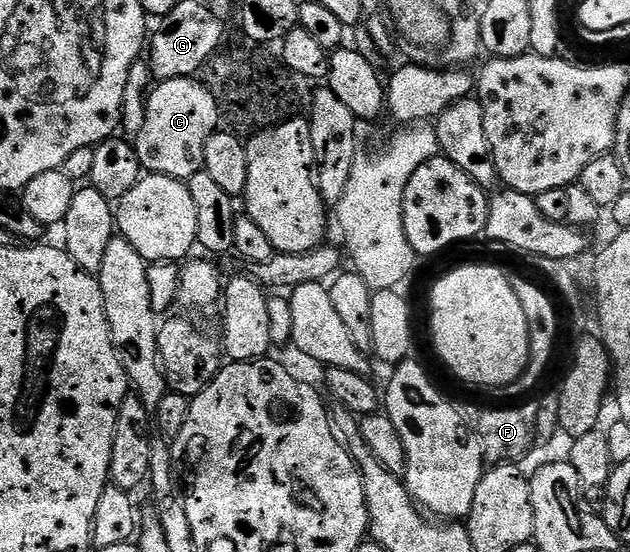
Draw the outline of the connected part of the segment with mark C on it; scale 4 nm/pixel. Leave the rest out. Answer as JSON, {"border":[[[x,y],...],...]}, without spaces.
{"border":[[[196,77],[157,82],[146,97],[143,128],[135,136],[142,171],[182,180],[195,176],[205,164],[203,148],[207,148],[207,140],[217,133],[222,122],[215,96]]]}

